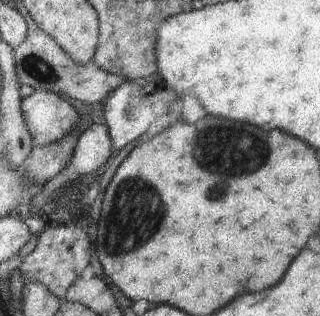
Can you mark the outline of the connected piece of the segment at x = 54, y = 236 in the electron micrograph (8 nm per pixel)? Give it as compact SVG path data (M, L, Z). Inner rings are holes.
M51 224L37 235L37 244L34 250L28 254L20 265L22 281L24 285L31 281L39 281L47 286L62 299L65 299L67 290L75 283L75 279L81 277L83 269L91 262L91 241L89 235L75 224Z

